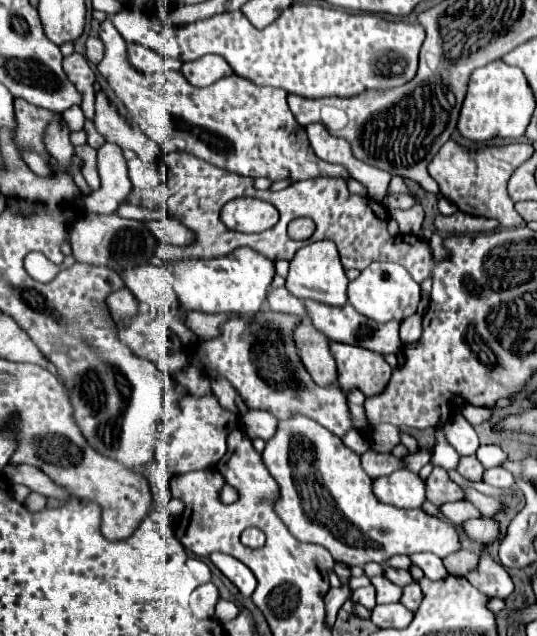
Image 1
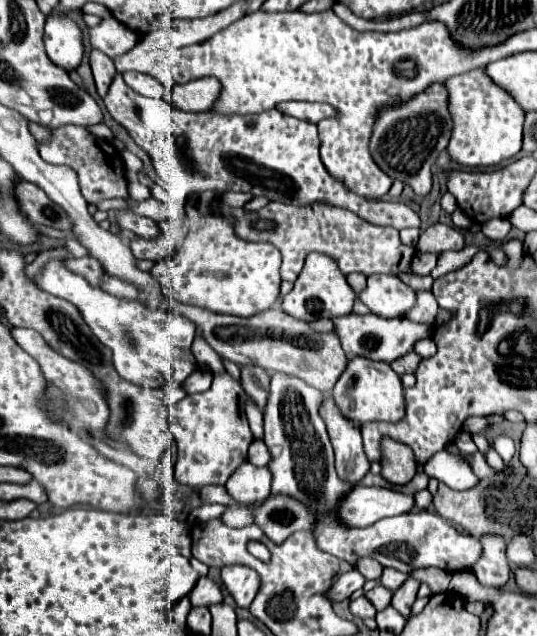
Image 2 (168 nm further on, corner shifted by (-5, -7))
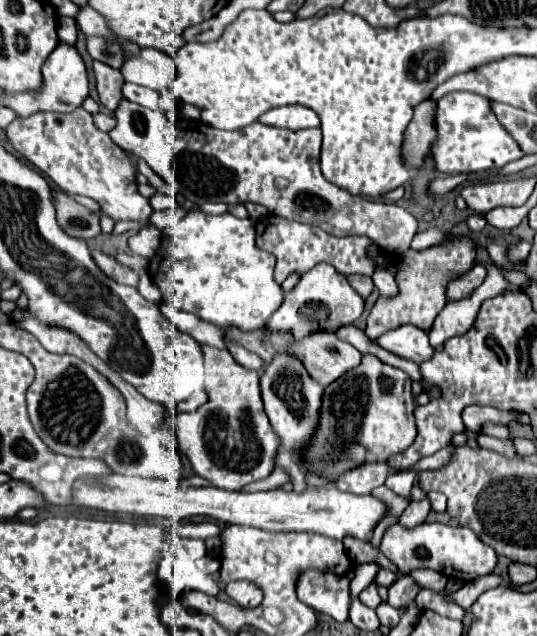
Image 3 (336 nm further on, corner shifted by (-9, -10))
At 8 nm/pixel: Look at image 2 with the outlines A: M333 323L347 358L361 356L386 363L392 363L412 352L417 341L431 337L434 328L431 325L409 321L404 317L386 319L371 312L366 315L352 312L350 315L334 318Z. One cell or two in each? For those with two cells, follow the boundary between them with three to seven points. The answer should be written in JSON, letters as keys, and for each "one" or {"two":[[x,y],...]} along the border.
{"A":"one"}

